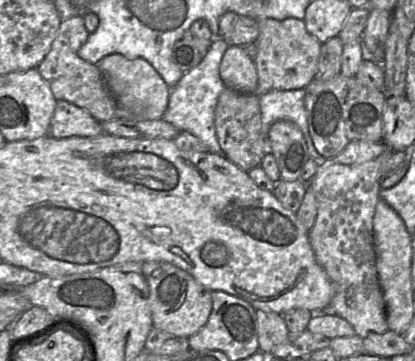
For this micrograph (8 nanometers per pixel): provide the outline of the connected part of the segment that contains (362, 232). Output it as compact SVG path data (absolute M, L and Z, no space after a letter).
M351 141L341 153L319 165L314 177L306 183L312 188L318 205L315 223L309 231L309 241L317 263L328 275L334 289L329 307L321 313L342 317L354 328L355 335L361 338L389 330L385 301L376 269L373 217L380 198L381 164L391 151L393 150L384 142Z

